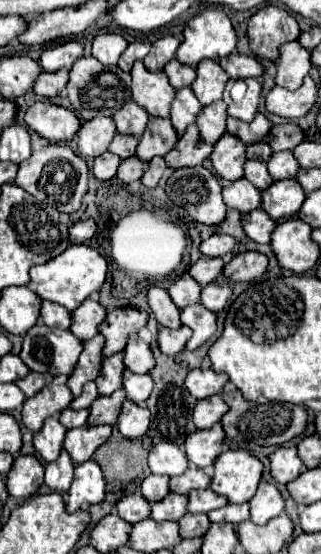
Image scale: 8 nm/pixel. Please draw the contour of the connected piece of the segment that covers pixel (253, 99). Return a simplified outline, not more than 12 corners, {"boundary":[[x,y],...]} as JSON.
{"boundary":[[244,79],[248,89],[242,101],[232,101],[226,85],[222,101],[228,115],[250,121],[258,111],[262,85]]}

